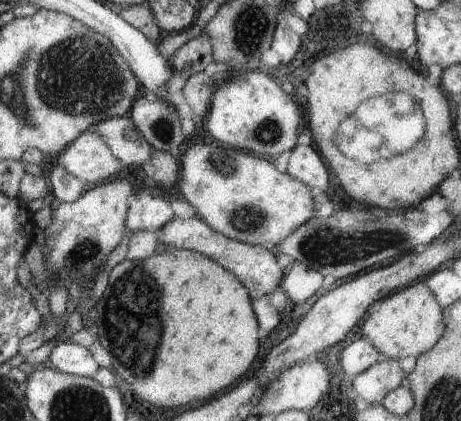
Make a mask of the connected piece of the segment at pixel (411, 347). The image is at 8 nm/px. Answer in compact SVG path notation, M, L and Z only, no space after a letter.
M424 282L408 286L396 294L385 297L371 308L370 316L362 324L362 335L385 358L403 359L420 357L442 337L445 330L443 308Z

